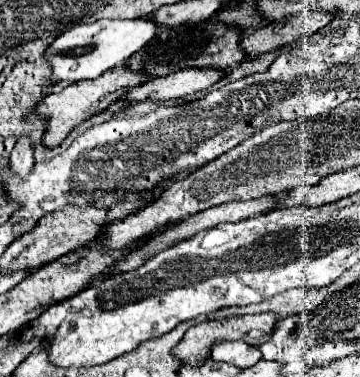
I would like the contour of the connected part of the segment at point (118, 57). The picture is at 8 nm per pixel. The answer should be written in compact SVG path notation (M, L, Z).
M100 19L96 23L78 23L60 33L46 49L44 59L50 65L48 81L54 85L70 85L82 79L96 79L104 71L122 67L124 61L142 49L156 33L150 19Z

